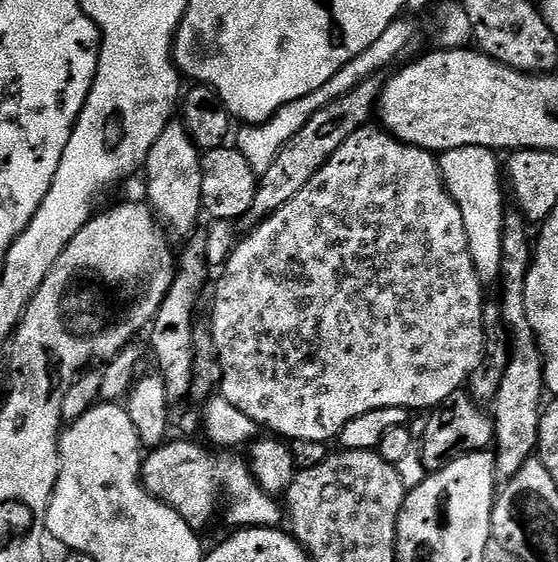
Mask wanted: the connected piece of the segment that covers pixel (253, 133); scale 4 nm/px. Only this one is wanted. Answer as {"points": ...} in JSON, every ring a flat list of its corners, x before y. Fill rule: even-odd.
{"points":[[401,17,390,25,390,29,386,29,386,33,382,33,382,37,378,37,378,41,374,41,374,45,370,45,368,50,368,59,373,63,364,63,368,61,348,62,343,76,344,83,341,81,327,82,321,88,316,89,314,93,307,94,306,97,297,99,296,101,287,102,286,105,278,109,278,113,274,114,262,124,245,124,241,126,236,133,234,143,238,151,246,157,251,168,254,169,259,177,264,175,270,165,277,159,278,153,291,141,295,133,310,121,314,113,320,112,326,105,334,102,338,97,345,96,352,88,357,88,362,81,369,79,372,75,381,74,383,67,388,67,404,50,408,47,408,42,412,39,412,27,407,23,407,18]]}

